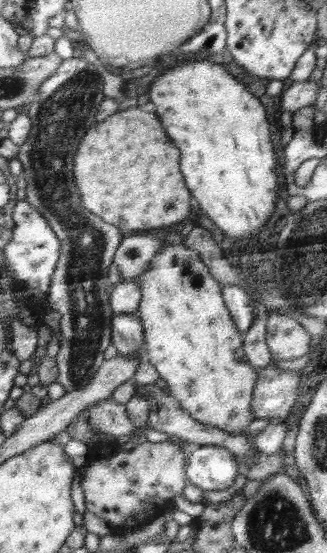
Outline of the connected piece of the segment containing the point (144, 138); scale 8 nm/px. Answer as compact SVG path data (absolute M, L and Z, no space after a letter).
M139 107L115 113L103 123L89 129L89 137L77 149L77 190L81 189L81 203L85 209L99 215L103 221L113 221L113 225L122 232L133 230L173 227L179 223L191 209L191 193L183 183L179 173L179 149L167 139L163 125L155 113L143 113Z

